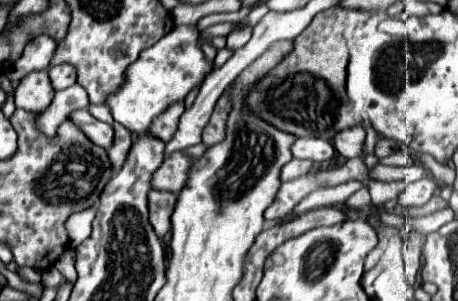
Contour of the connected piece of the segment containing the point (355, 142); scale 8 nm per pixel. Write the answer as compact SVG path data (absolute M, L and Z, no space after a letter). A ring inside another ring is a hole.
M354 126L348 130L342 130L336 138L334 138L334 148L346 156L346 158L356 158L360 156L364 160L366 166L374 166L379 159L374 153L366 154L364 152L364 138L366 138L366 130L362 126Z

